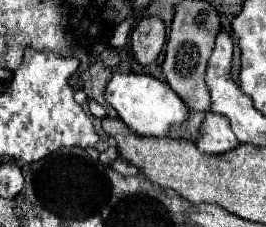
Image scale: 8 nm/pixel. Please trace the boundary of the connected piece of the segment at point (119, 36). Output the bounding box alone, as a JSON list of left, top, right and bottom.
[109,19,133,48]

